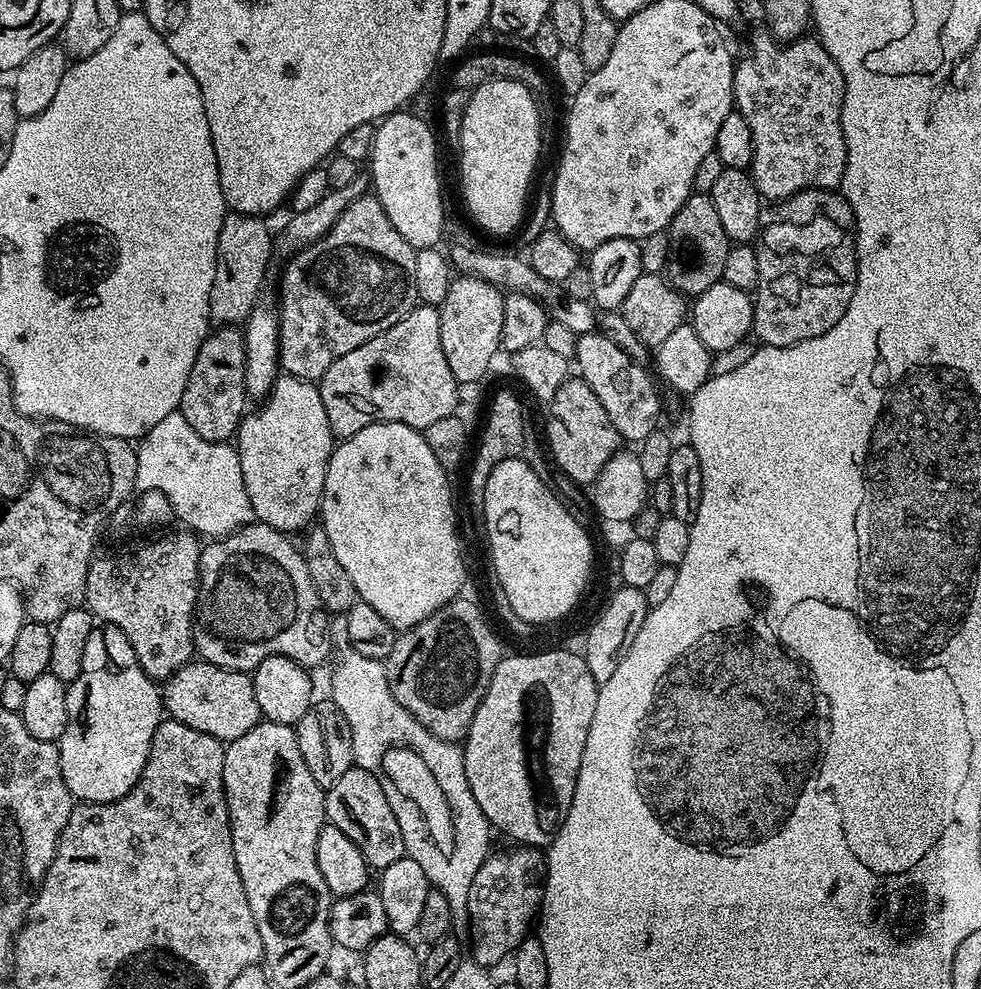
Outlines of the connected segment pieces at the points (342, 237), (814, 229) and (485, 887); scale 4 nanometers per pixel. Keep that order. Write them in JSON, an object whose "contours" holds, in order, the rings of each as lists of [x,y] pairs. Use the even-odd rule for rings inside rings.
{"contours":[[[[365,194],[354,202],[350,202],[350,206],[346,206],[346,210],[342,210],[338,222],[328,233],[318,242],[311,244],[309,248],[304,248],[301,252],[297,252],[295,256],[285,263],[288,265],[285,266],[284,277],[280,280],[280,300],[278,299],[281,369],[287,375],[297,376],[300,380],[319,382],[326,374],[326,370],[330,370],[330,366],[334,366],[334,362],[338,358],[342,358],[342,354],[350,354],[350,350],[358,350],[358,346],[370,342],[370,338],[390,330],[390,326],[394,326],[406,313],[417,307],[418,301],[416,287],[414,286],[414,258],[416,254],[417,249],[412,248],[410,242],[406,242],[406,238],[402,238],[402,234],[398,234],[398,230],[394,230],[394,222],[390,222],[386,210],[382,210],[382,202],[375,194]]],[[[807,188],[805,192],[794,194],[789,200],[781,200],[775,206],[763,213],[760,231],[758,233],[758,243],[755,245],[758,254],[758,282],[754,289],[754,307],[752,309],[752,332],[760,339],[761,345],[769,348],[785,348],[794,346],[798,342],[806,342],[810,338],[818,338],[846,314],[850,306],[850,298],[856,289],[856,219],[852,213],[852,208],[839,191],[826,188]]],[[[516,846],[513,852],[500,852],[489,855],[482,862],[478,874],[474,874],[468,881],[468,919],[470,921],[472,940],[471,959],[475,960],[481,968],[492,970],[495,964],[507,961],[513,955],[514,949],[520,945],[521,940],[529,935],[528,927],[533,927],[542,903],[542,873],[546,868],[546,856],[536,846]]]]}

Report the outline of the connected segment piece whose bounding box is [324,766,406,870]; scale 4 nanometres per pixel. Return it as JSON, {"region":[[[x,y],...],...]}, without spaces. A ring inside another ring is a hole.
{"region":[[[351,766],[326,789],[324,815],[327,823],[338,826],[338,830],[342,830],[342,834],[362,850],[362,858],[366,858],[369,869],[382,870],[406,854],[402,830],[398,830],[398,818],[394,818],[394,810],[390,810],[390,802],[386,802],[386,794],[382,786],[378,786],[378,778],[366,770]]]}

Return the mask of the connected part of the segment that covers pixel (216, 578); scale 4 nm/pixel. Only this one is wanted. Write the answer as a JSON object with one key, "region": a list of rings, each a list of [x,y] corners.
{"region":[[[253,522],[230,536],[203,545],[196,614],[192,621],[194,652],[201,661],[232,672],[251,673],[268,656],[289,656],[302,667],[315,670],[328,655],[333,655],[330,613],[318,598],[314,582],[310,582],[303,551],[288,540],[291,539],[278,529]]]}

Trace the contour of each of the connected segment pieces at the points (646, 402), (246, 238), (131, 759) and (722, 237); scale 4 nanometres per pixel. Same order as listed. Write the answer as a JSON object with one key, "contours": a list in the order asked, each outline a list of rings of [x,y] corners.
{"contours":[[[[595,331],[577,336],[574,364],[580,367],[579,379],[585,380],[590,390],[598,394],[598,402],[602,402],[602,410],[606,410],[606,418],[610,418],[614,430],[618,430],[621,441],[639,442],[657,431],[659,424],[656,423],[660,420],[657,381],[648,377],[647,367],[643,363],[632,361],[621,346],[616,346],[600,331]]],[[[229,211],[218,234],[214,286],[210,286],[209,317],[220,326],[240,326],[256,308],[268,272],[268,259],[274,256],[274,236],[259,216]]],[[[104,624],[102,630],[104,665],[89,667],[67,685],[68,721],[58,741],[62,778],[73,798],[86,804],[109,804],[133,788],[162,719],[161,689],[142,670],[130,638],[113,624]]],[[[711,195],[688,196],[686,202],[682,202],[682,210],[674,214],[666,231],[670,242],[666,276],[671,286],[685,297],[695,298],[710,290],[710,286],[723,281],[722,270],[726,267],[730,241],[726,230],[722,230],[722,221],[718,218],[718,209],[714,206]]]]}

